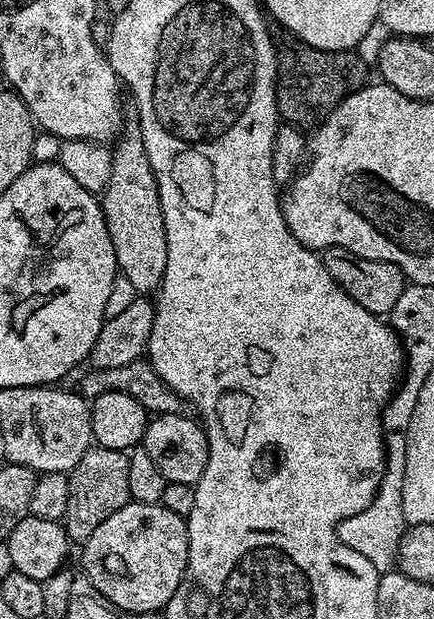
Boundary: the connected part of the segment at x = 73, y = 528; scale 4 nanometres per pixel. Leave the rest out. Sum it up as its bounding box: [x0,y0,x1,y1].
[63,445,130,545]

